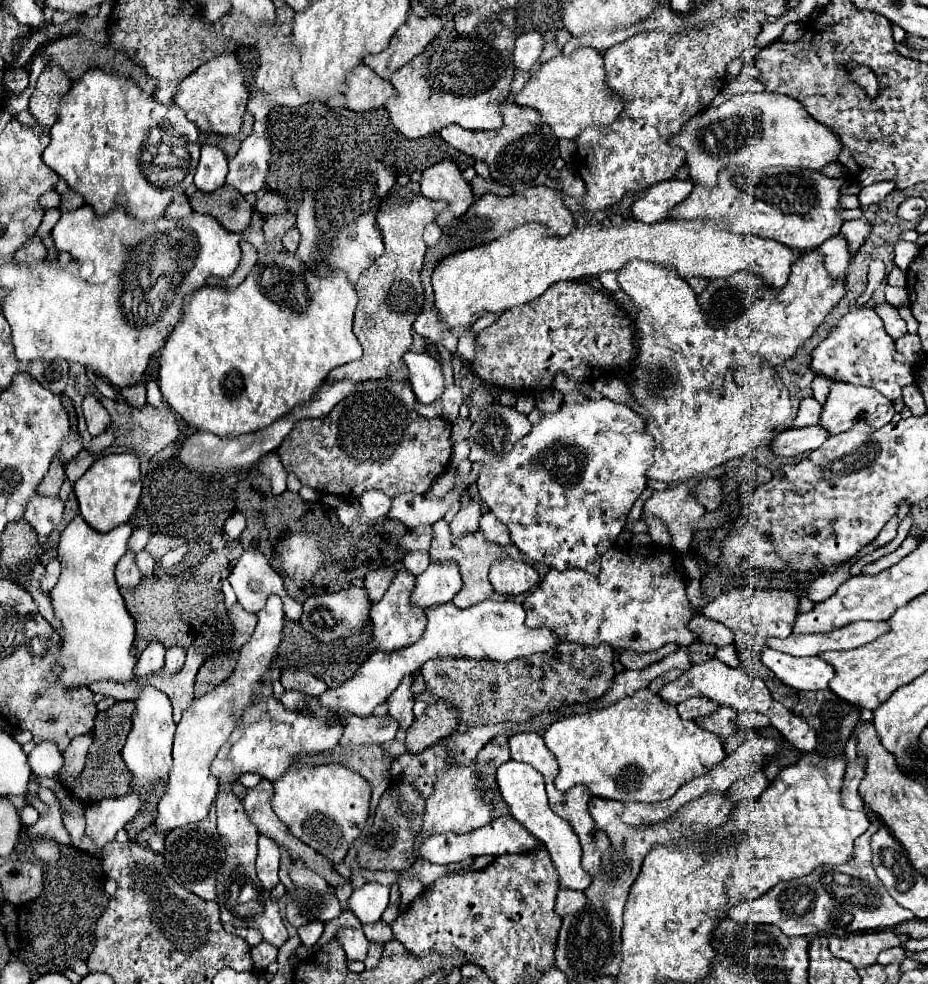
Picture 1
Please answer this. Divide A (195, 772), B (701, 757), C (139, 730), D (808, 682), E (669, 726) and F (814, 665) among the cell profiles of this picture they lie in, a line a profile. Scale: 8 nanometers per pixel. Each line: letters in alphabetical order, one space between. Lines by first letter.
A
B E
C
D F

